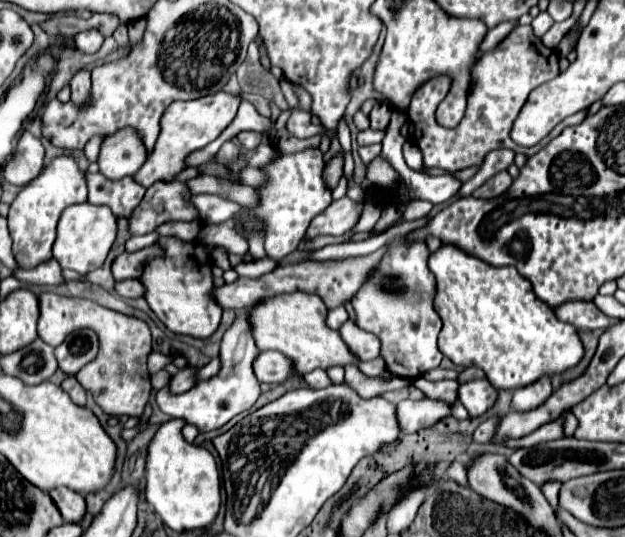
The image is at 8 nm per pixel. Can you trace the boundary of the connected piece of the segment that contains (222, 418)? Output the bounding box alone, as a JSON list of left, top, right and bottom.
[156,309,260,431]

